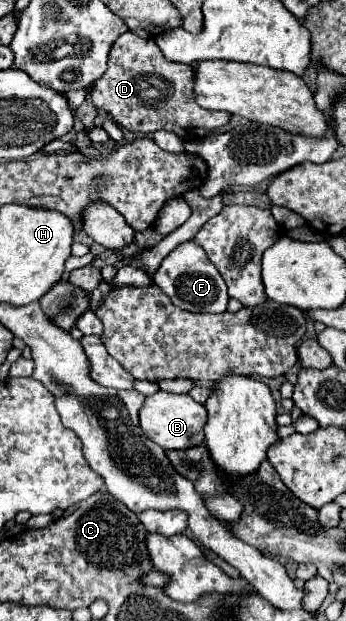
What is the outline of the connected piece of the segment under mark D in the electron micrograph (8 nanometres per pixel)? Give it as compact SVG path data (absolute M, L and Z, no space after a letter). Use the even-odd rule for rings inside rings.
M126 32L118 36L114 46L110 48L108 70L98 82L92 84L90 100L96 108L108 112L118 126L130 132L152 134L158 130L168 130L184 140L196 140L228 124L230 114L198 106L192 90L192 84L196 80L194 74L196 72L190 64L166 60L154 40ZM180 114L184 114L184 120L180 118Z

